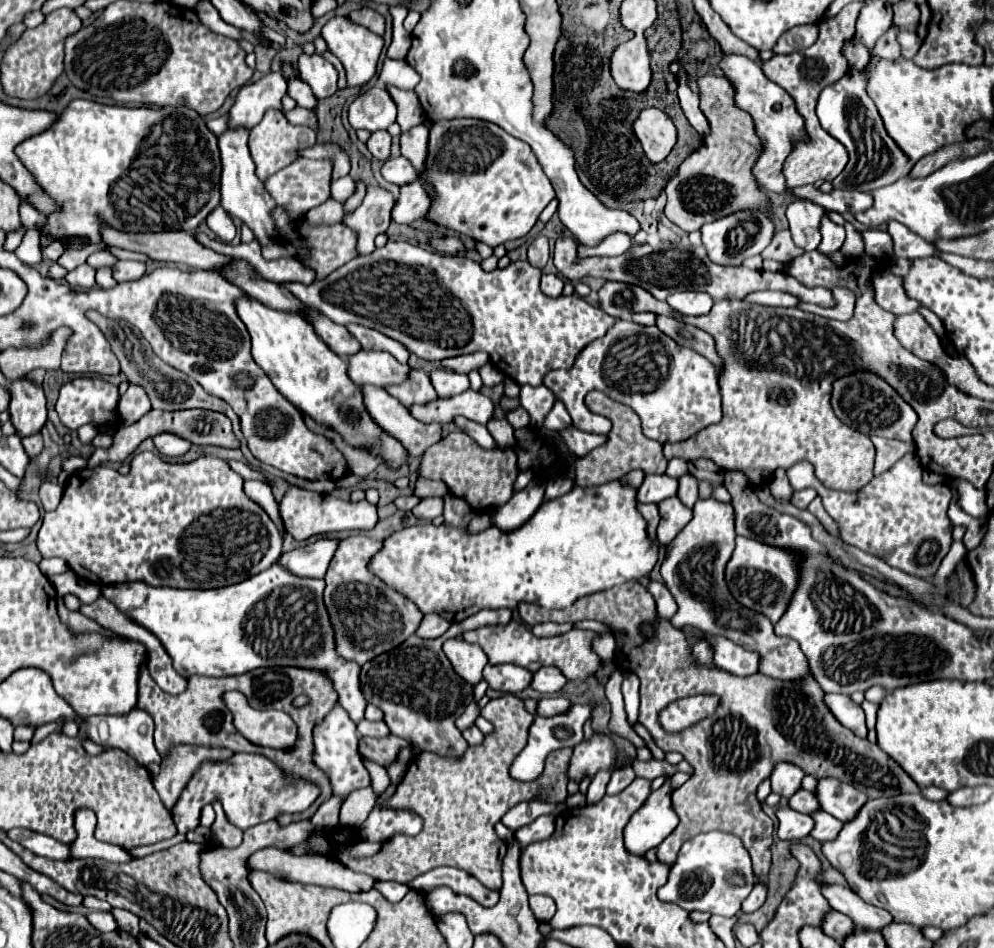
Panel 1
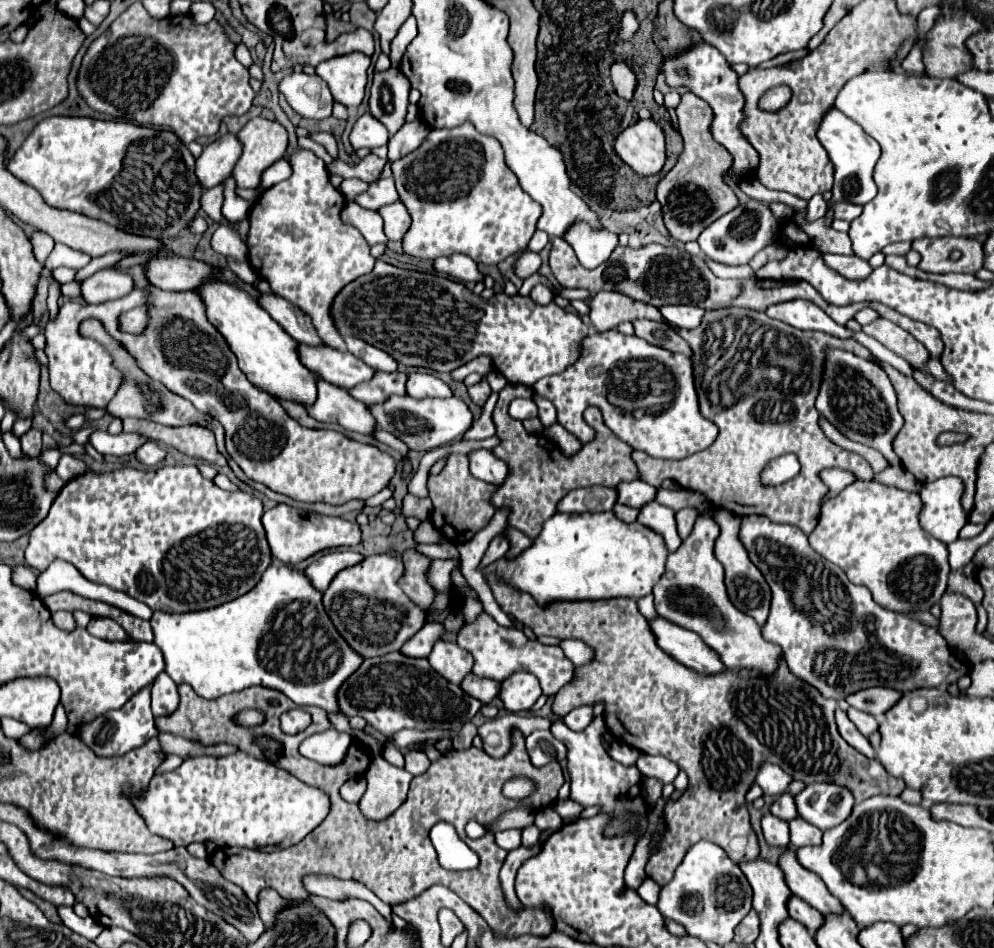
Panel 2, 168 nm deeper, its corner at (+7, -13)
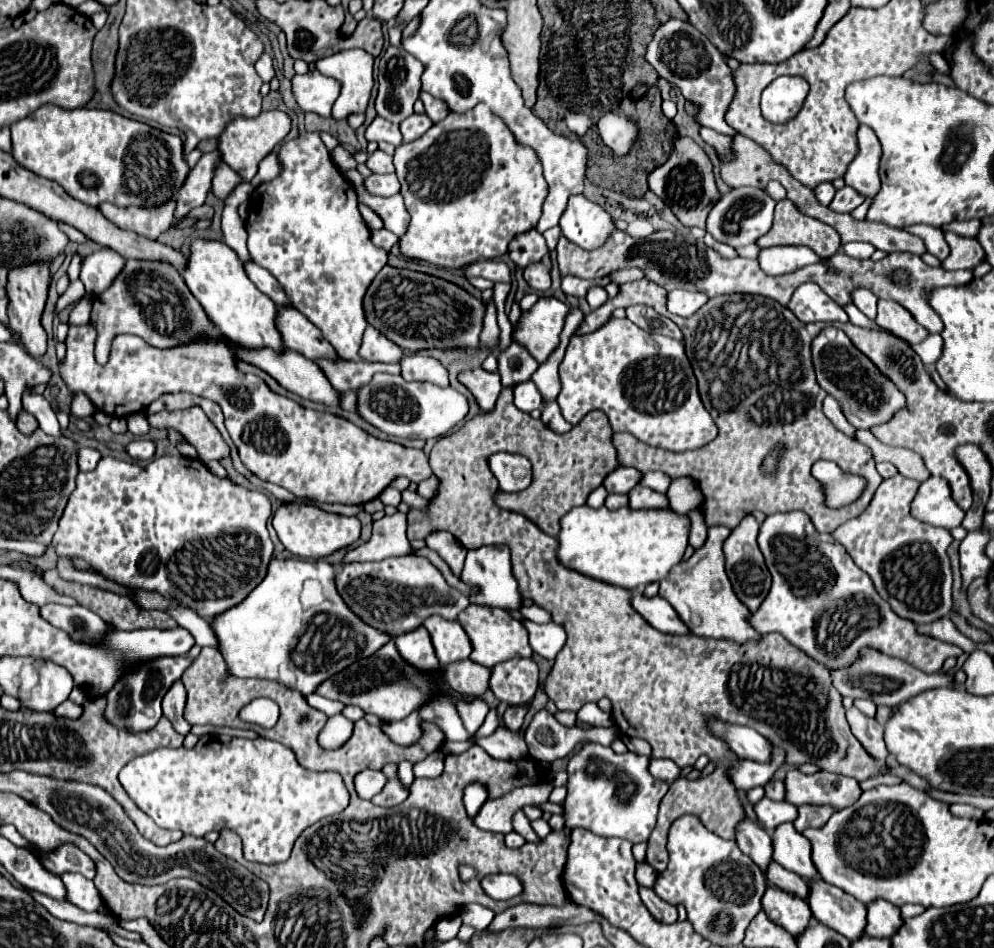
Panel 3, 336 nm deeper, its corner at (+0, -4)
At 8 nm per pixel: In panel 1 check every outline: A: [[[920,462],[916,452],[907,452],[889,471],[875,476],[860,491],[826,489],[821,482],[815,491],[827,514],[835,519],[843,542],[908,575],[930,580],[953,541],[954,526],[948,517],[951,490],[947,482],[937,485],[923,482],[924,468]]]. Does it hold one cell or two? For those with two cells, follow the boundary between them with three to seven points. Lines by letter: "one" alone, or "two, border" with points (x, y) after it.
A: one

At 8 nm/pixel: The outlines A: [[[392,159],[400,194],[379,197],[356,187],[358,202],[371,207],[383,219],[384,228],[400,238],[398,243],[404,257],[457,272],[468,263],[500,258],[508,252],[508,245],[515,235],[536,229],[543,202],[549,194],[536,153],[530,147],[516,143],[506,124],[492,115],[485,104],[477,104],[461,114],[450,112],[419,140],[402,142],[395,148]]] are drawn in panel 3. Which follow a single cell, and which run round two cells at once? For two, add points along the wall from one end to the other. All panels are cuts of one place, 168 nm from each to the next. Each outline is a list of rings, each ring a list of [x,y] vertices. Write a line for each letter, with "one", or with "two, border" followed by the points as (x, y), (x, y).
A: two, border (399, 194), (403, 198), (404, 207), (409, 215), (408, 227), (400, 238)

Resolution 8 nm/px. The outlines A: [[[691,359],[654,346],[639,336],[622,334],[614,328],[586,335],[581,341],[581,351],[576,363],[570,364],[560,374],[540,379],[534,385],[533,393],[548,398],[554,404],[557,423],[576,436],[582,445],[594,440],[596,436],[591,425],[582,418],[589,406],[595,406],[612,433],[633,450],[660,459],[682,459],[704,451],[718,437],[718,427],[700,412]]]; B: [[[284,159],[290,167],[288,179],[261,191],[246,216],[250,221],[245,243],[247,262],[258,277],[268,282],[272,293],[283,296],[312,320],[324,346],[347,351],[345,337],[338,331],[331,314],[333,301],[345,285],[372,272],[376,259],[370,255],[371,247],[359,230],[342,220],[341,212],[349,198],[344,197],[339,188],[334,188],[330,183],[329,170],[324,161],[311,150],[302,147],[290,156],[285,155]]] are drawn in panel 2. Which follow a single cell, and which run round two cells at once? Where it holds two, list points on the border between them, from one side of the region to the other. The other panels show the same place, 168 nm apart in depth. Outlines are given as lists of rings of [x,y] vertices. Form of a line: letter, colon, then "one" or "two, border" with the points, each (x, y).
A: one
B: one

